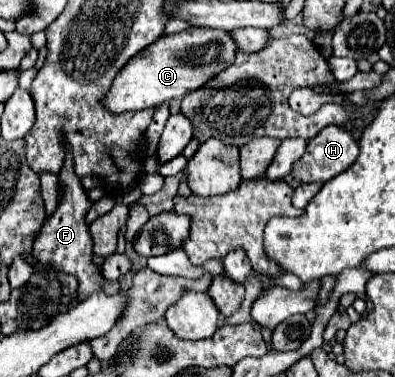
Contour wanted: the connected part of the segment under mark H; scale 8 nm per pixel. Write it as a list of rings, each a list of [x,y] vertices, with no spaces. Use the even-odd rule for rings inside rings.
[[[327,125],[317,137],[313,137],[313,139],[309,141],[305,155],[293,165],[293,171],[291,171],[291,173],[293,173],[295,179],[301,181],[301,185],[299,185],[299,187],[295,189],[295,193],[293,193],[293,205],[295,205],[297,209],[305,209],[305,205],[307,205],[307,203],[315,197],[315,193],[321,189],[321,183],[333,179],[335,175],[339,175],[339,173],[343,173],[347,167],[351,167],[351,165],[355,163],[357,155],[359,155],[359,145],[357,145],[357,141],[353,139],[353,135],[351,135],[347,129],[339,127],[339,125]]]

